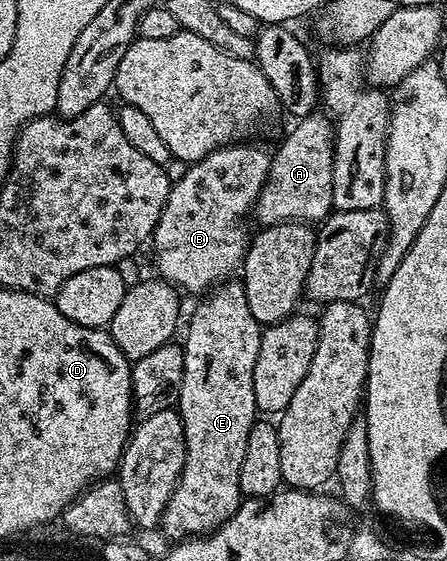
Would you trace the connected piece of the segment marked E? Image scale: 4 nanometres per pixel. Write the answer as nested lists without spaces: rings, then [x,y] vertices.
[[[224,280],[206,296],[200,297],[198,302],[199,307],[192,312],[191,319],[188,322],[186,319],[185,330],[187,326],[187,335],[181,338],[181,345],[183,347],[183,379],[181,380],[181,392],[179,393],[177,409],[185,428],[185,464],[183,465],[179,482],[175,485],[173,496],[165,508],[161,523],[161,531],[163,530],[164,536],[171,538],[170,540],[186,540],[192,536],[206,536],[221,524],[225,524],[225,520],[229,520],[229,516],[233,516],[236,510],[238,510],[241,501],[239,492],[241,460],[245,460],[245,444],[249,441],[249,428],[253,428],[253,424],[257,420],[255,397],[253,396],[253,368],[257,360],[257,352],[261,348],[263,330],[259,321],[253,316],[253,312],[249,312],[249,304],[245,300],[245,288],[242,281]]]

